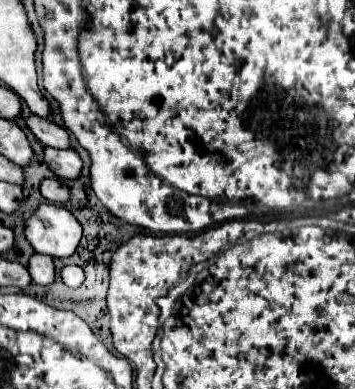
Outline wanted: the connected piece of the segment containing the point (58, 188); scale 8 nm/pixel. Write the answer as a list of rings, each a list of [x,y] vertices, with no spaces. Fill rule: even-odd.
[[[43,179],[41,195],[51,203],[65,203],[69,199],[69,189],[57,179]]]

